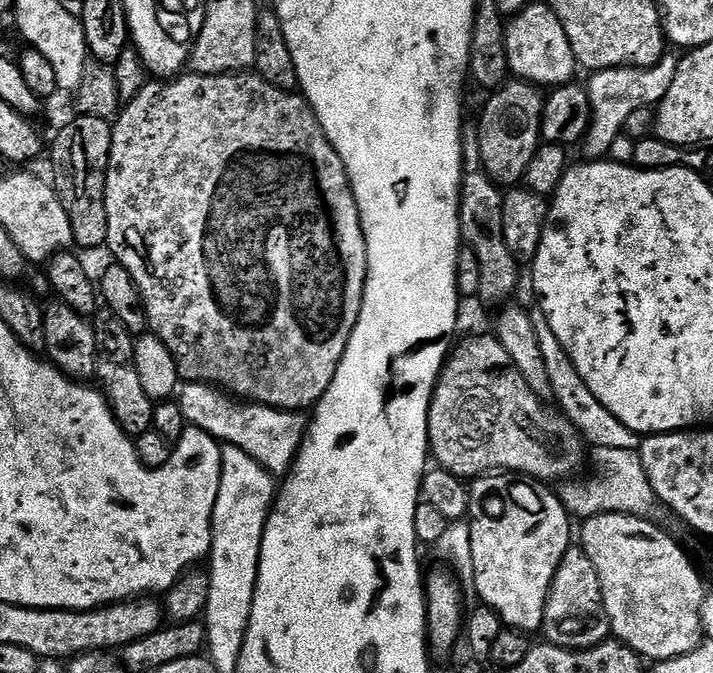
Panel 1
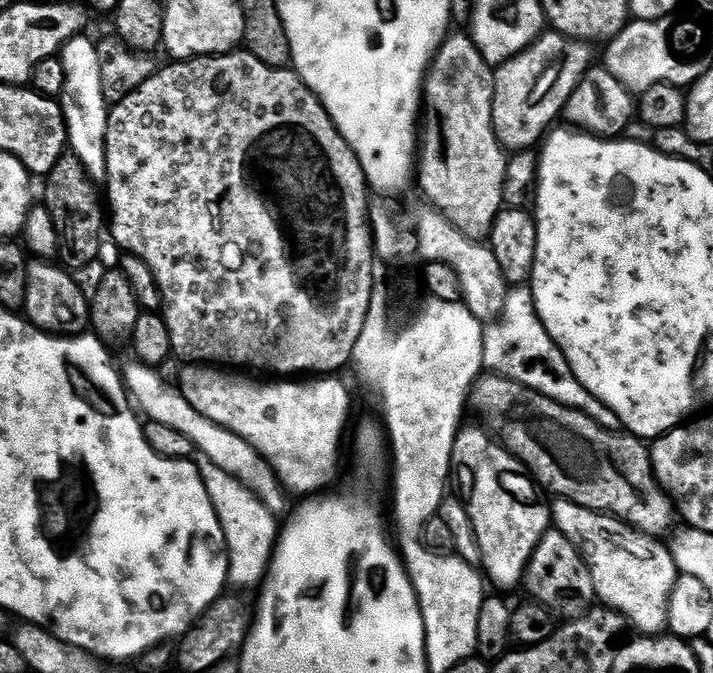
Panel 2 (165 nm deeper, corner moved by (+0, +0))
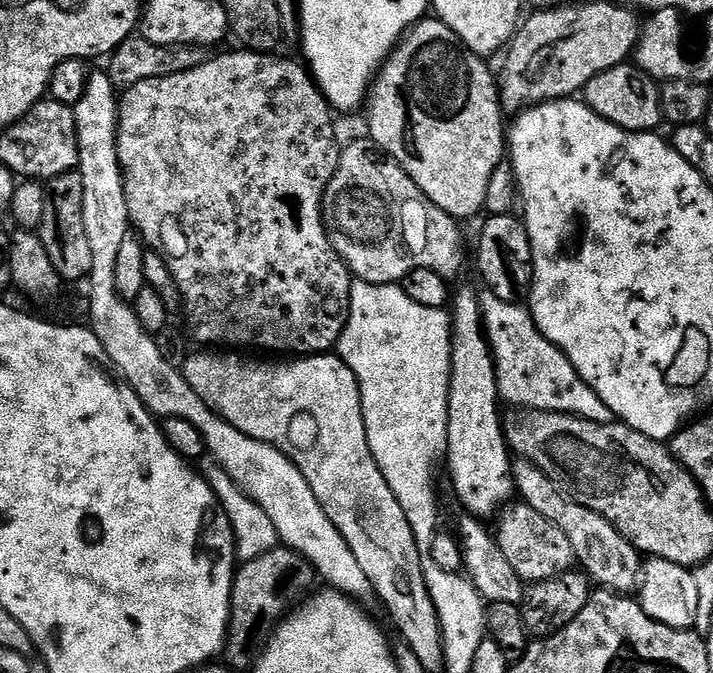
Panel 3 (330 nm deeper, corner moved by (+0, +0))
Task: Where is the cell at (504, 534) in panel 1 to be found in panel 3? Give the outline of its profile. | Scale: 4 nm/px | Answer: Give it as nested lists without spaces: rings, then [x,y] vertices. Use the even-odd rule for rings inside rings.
[[[464,288],[455,293],[450,304],[452,318],[452,373],[450,374],[450,394],[448,395],[448,450],[446,465],[452,471],[456,492],[464,503],[463,511],[470,516],[481,518],[495,517],[513,499],[512,483],[513,457],[510,455],[508,441],[504,439],[502,423],[502,401],[498,390],[496,359],[488,344],[488,334],[484,330],[484,315],[480,312],[480,297],[477,289]]]

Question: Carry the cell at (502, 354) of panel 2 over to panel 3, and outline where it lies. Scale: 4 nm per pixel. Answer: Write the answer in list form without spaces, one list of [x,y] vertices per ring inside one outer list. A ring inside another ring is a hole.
[[[487,290],[481,291],[479,297],[480,312],[484,315],[484,330],[488,334],[492,356],[496,359],[498,390],[501,401],[505,405],[517,408],[537,408],[547,412],[565,412],[599,424],[613,423],[614,417],[610,406],[606,406],[592,387],[576,373],[574,366],[568,360],[568,355],[540,333],[531,311],[523,303],[503,300]]]

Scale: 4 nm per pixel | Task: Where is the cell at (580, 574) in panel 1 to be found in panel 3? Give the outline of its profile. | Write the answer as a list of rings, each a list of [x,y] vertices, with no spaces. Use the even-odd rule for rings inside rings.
[[[512,502],[499,513],[498,521],[500,525],[495,525],[494,535],[502,554],[506,554],[510,566],[514,566],[514,572],[525,582],[535,582],[537,580],[549,580],[558,574],[569,571],[577,563],[574,546],[570,546],[570,538],[562,534],[554,522],[542,518],[534,506],[523,502]]]

